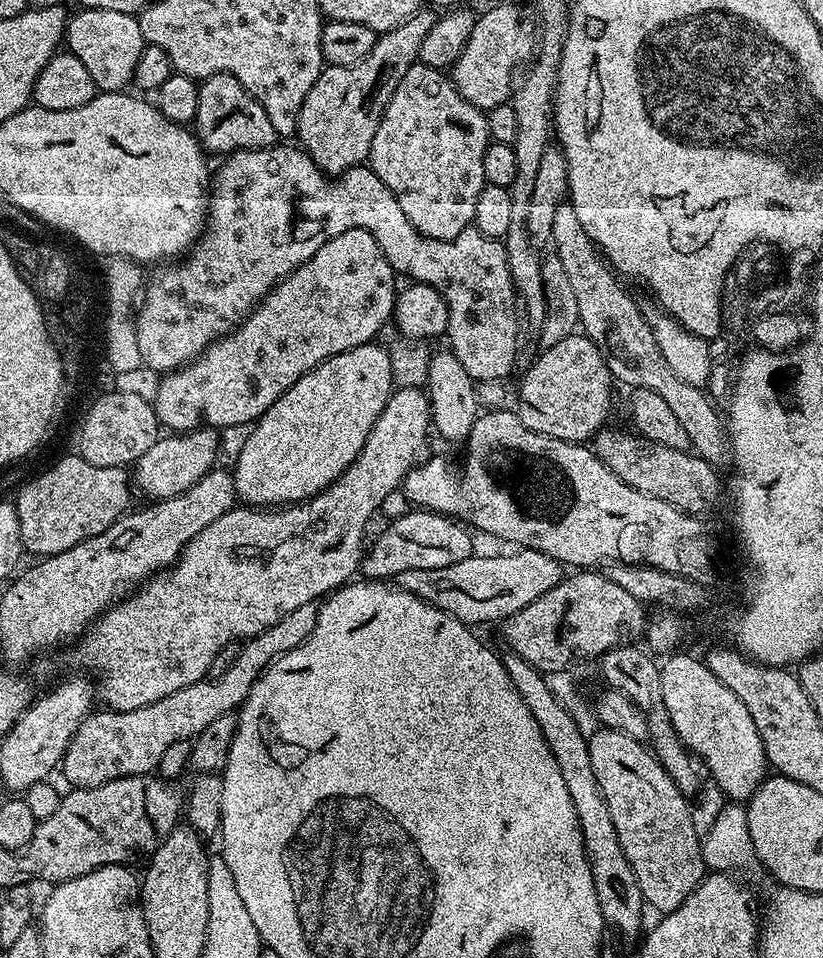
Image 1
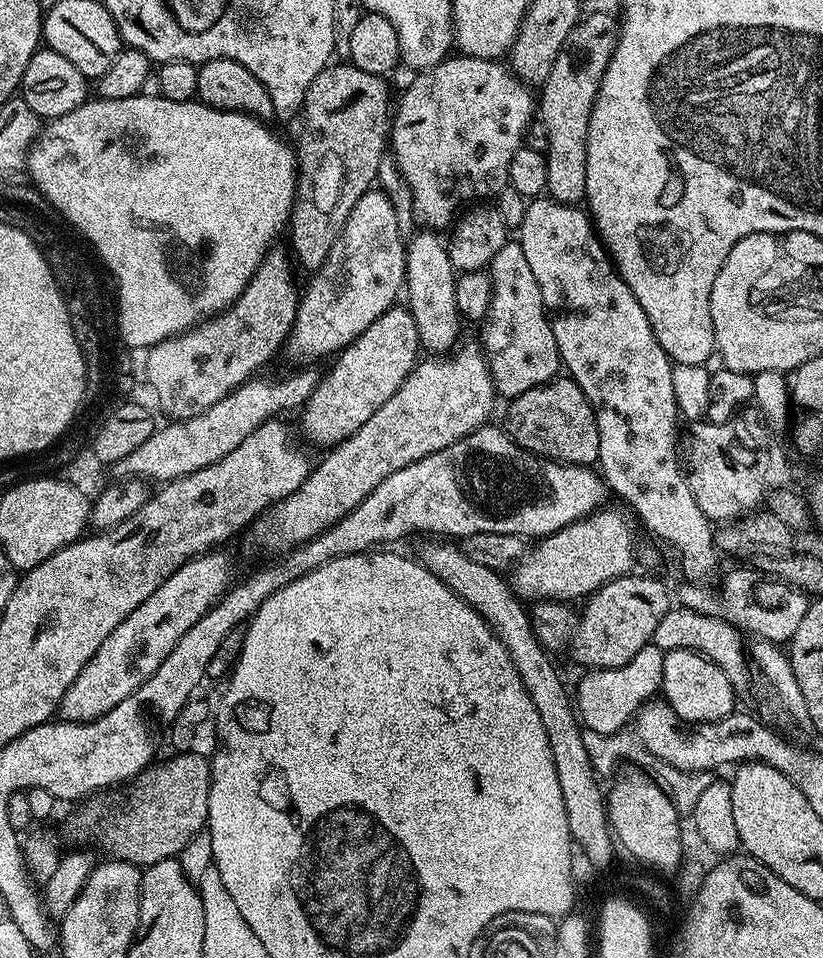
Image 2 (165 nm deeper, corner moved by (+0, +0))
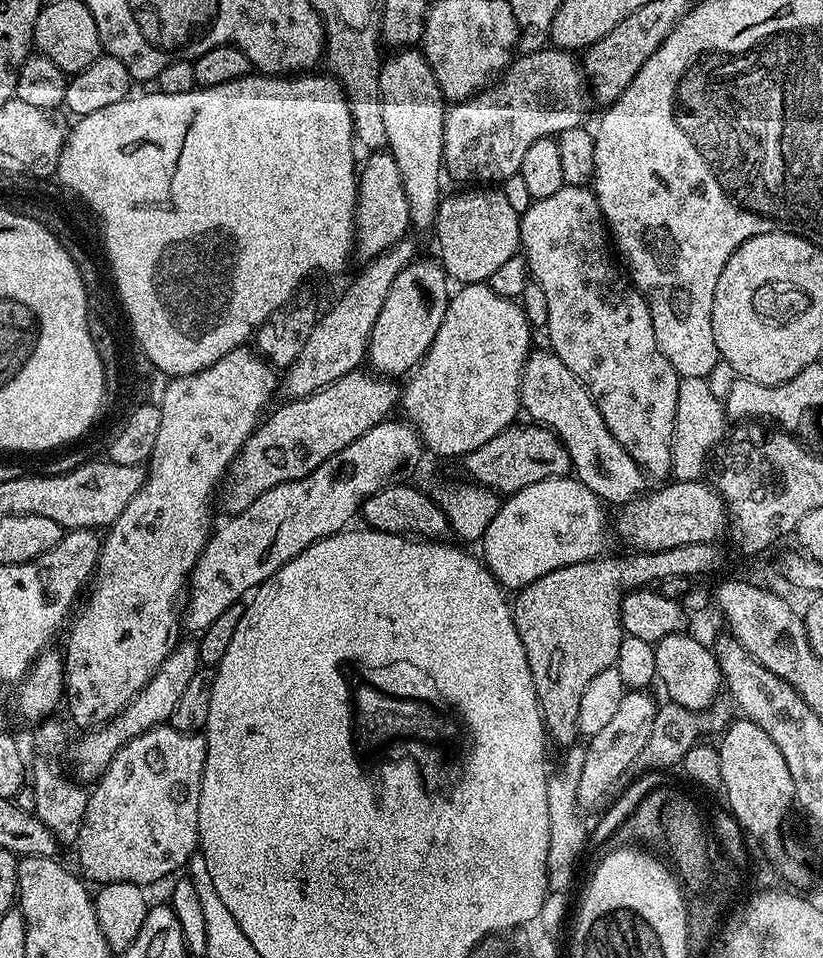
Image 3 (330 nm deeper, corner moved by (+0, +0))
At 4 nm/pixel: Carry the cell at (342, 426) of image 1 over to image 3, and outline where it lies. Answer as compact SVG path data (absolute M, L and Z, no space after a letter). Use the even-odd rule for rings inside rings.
M423 258L407 264L398 278L394 278L394 286L390 286L390 294L386 294L386 303L378 314L378 322L374 322L368 343L366 360L369 365L372 363L370 368L373 373L385 378L400 378L400 375L403 377L411 373L423 360L446 314L450 295L449 280L440 262Z

